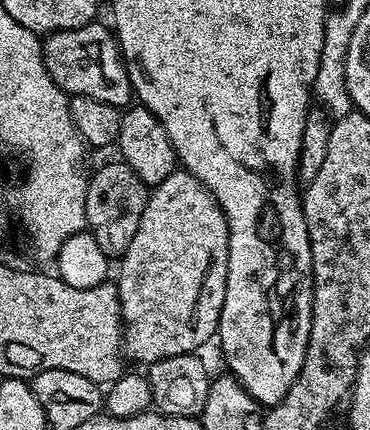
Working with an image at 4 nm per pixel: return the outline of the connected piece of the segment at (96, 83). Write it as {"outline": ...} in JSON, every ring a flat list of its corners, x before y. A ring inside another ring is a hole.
{"outline":[[101,22,85,24,76,30,51,32,42,40,42,61,56,86,67,96,96,98,99,102,108,102,120,110,135,99,134,87,130,84,130,75,126,69,118,41,111,29]]}

